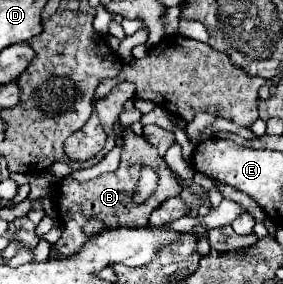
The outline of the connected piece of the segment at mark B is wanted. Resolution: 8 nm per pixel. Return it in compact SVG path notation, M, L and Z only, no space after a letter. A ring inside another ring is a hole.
M131 130L125 132L125 144L123 144L123 152L121 152L121 166L119 170L111 172L111 174L103 174L95 180L89 182L77 182L71 176L63 178L59 182L59 200L57 200L57 212L59 212L59 220L63 224L63 234L61 238L51 246L51 250L55 250L55 260L65 258L67 254L77 254L79 248L89 242L91 238L83 232L83 226L91 220L97 218L103 222L105 230L115 230L115 228L145 228L149 214L167 198L179 196L181 194L181 186L175 180L175 174L169 170L169 166L165 164L165 160L157 154L157 150L143 138L143 136L135 136ZM149 160L149 166L153 170L157 170L159 174L159 186L157 190L151 194L151 198L145 204L135 204L131 202L131 192L135 188L137 176L139 176L139 168L143 162Z

